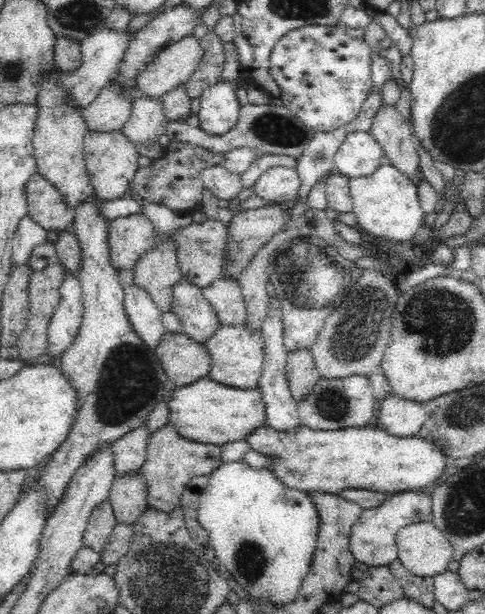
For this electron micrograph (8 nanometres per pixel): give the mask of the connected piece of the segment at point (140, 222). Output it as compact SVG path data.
M141 212L114 218L108 224L110 261L119 271L133 269L160 237L152 222Z

